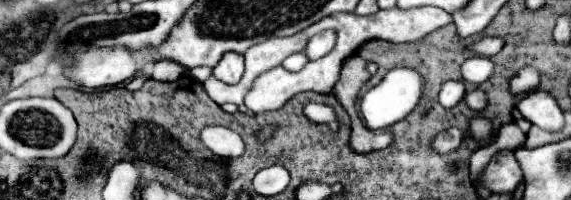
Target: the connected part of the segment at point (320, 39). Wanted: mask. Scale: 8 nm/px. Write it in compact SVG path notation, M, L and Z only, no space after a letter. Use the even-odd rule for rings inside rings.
M327 30L327 32L321 32L321 34L313 36L309 40L309 44L305 46L303 54L313 62L313 60L319 60L325 54L329 54L333 50L333 46L335 46L335 32Z

